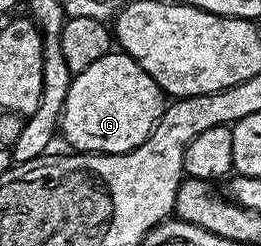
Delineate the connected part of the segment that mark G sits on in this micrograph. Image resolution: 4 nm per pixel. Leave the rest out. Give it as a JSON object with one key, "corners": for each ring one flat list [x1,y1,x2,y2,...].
{"corners":[[112,50,107,56,100,58,100,62,92,62,92,66,88,66,88,70,77,73,77,75,71,79,70,89,68,90,68,98,62,107,60,136,63,136,63,138,66,139,72,147,74,147,71,149,77,150,82,154,87,152,107,152,108,154,120,154,121,152,127,152,136,146,140,146,147,138,150,137,152,130,158,125,158,120,162,117,162,113,165,112,167,103,167,97,164,95,159,84,154,81,154,79,152,79,152,77,146,73,146,71,132,59,132,57,127,56,126,53,121,50]]}

